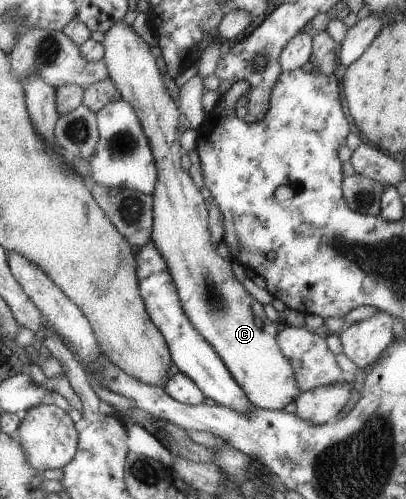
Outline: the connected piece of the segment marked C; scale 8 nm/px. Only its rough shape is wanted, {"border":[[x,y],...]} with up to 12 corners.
{"border":[[105,34],[157,167],[151,242],[250,403],[300,394],[271,321],[211,242],[161,58]]}

